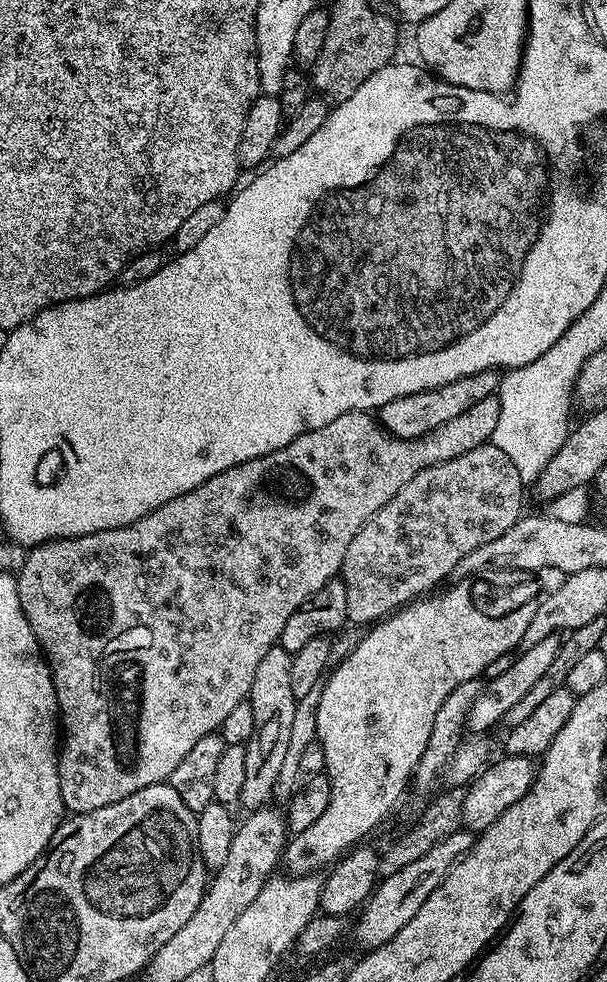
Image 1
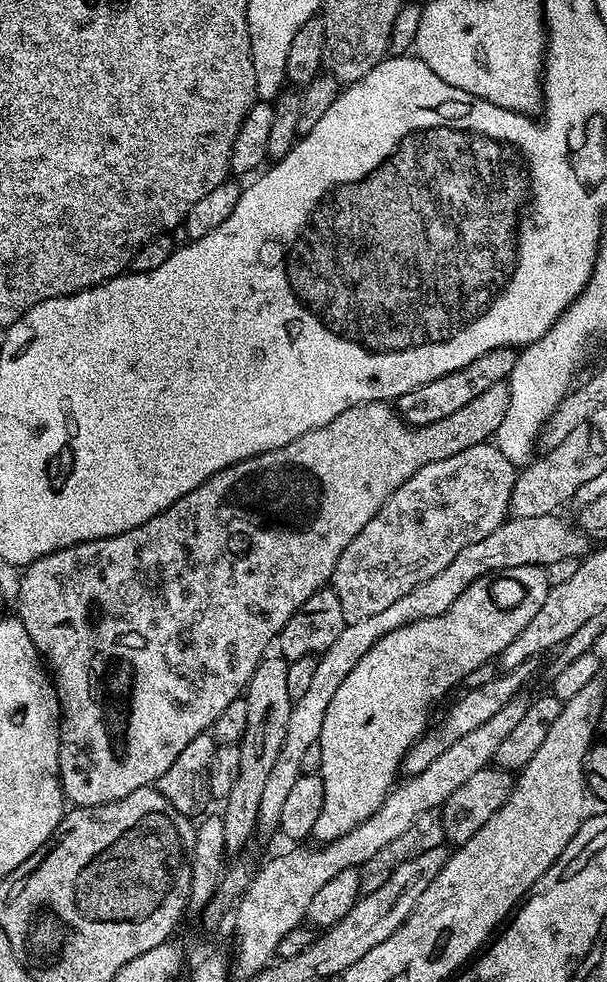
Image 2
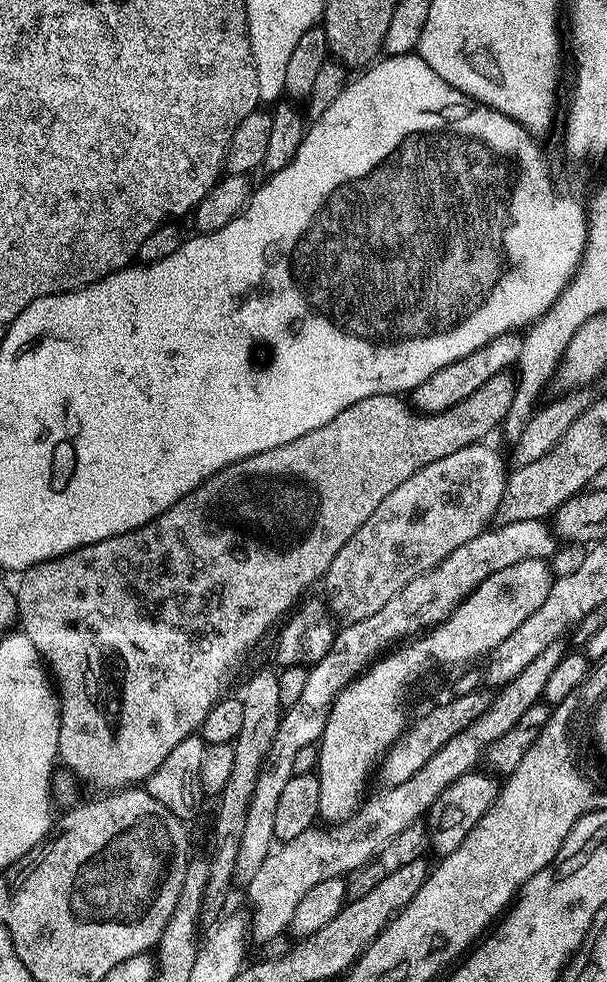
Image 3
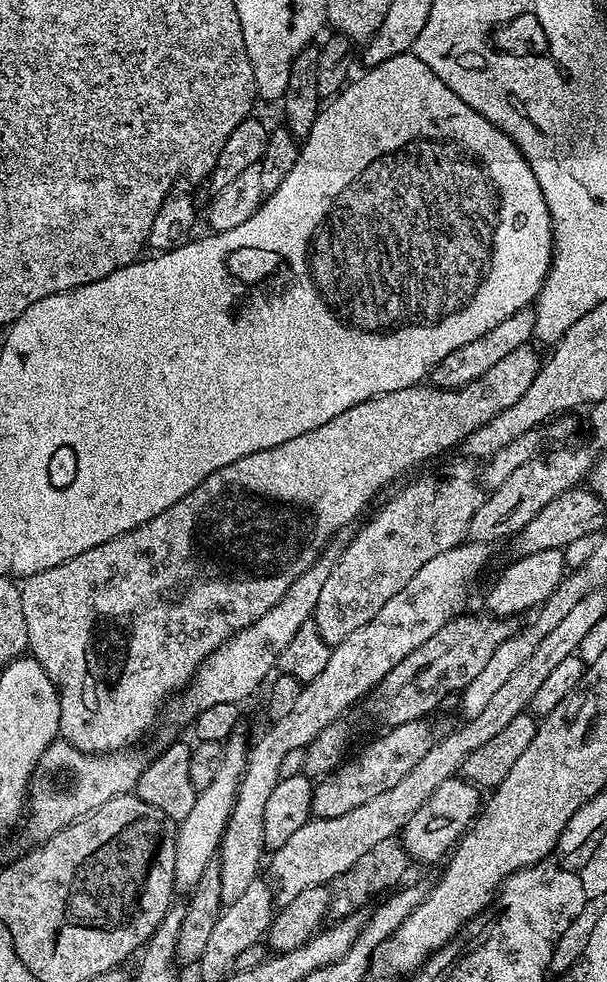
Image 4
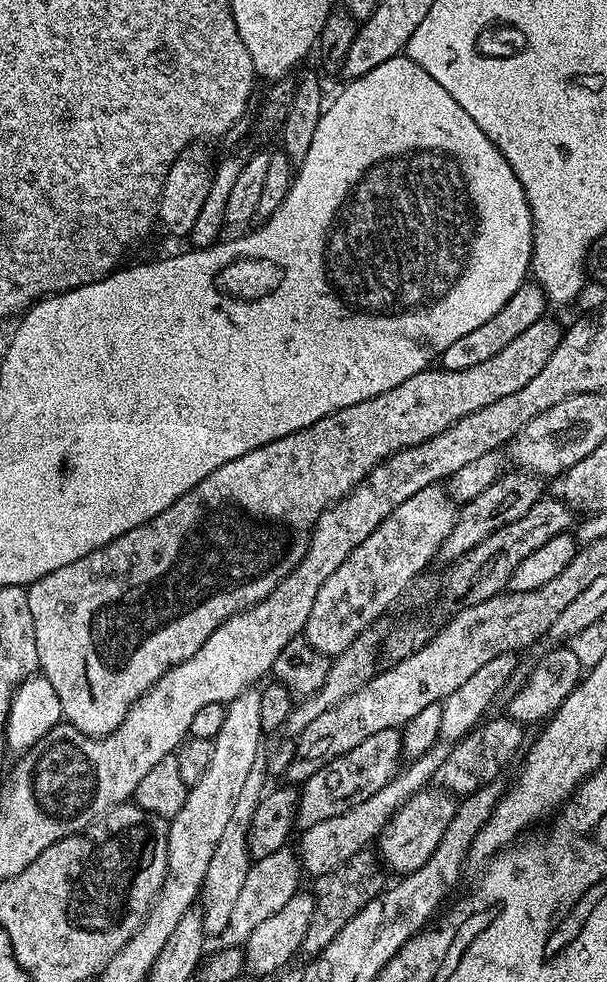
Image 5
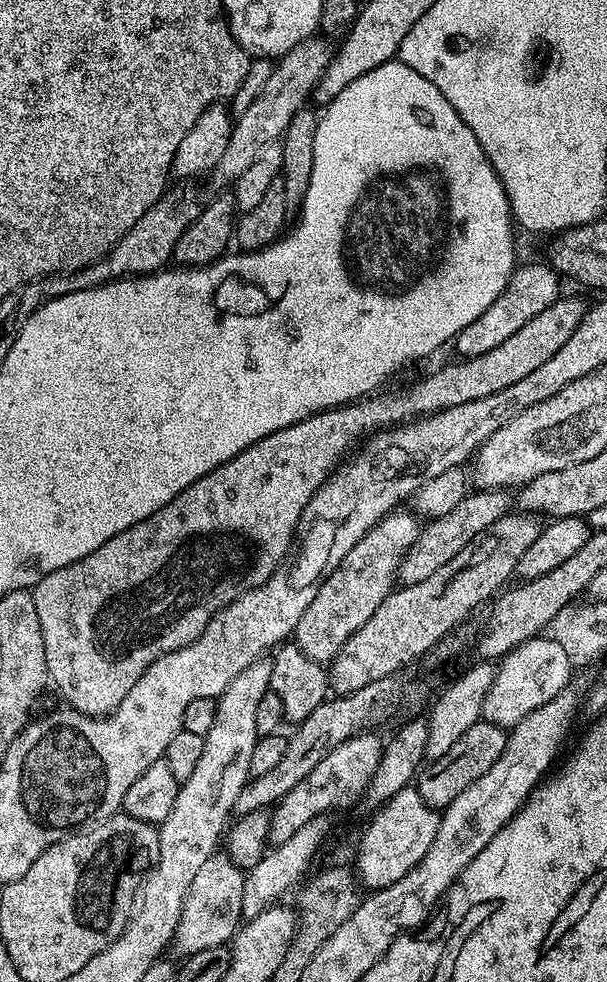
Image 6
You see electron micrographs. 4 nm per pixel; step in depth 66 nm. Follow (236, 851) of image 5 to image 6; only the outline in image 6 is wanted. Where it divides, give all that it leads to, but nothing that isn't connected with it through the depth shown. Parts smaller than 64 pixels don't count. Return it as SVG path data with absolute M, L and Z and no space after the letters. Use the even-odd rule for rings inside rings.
M226 854L213 855L194 874L186 894L184 909L176 927L174 948L185 957L206 950L208 947L227 945L242 923L242 892L245 873Z

